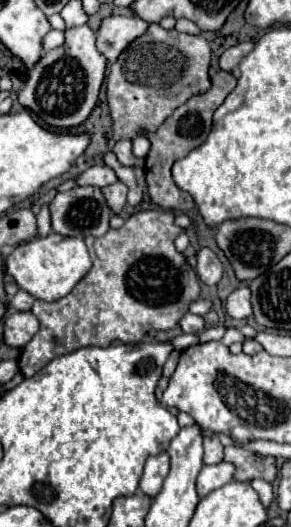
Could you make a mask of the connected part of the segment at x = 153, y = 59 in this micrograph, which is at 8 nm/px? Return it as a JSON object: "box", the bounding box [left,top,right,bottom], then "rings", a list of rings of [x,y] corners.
{"box":[106,23,210,139],"rings":[[[150,23],[146,33],[136,37],[110,65],[106,81],[108,105],[114,119],[114,139],[134,139],[142,129],[156,131],[168,115],[192,95],[208,91],[210,45],[196,35],[170,33]]]}

